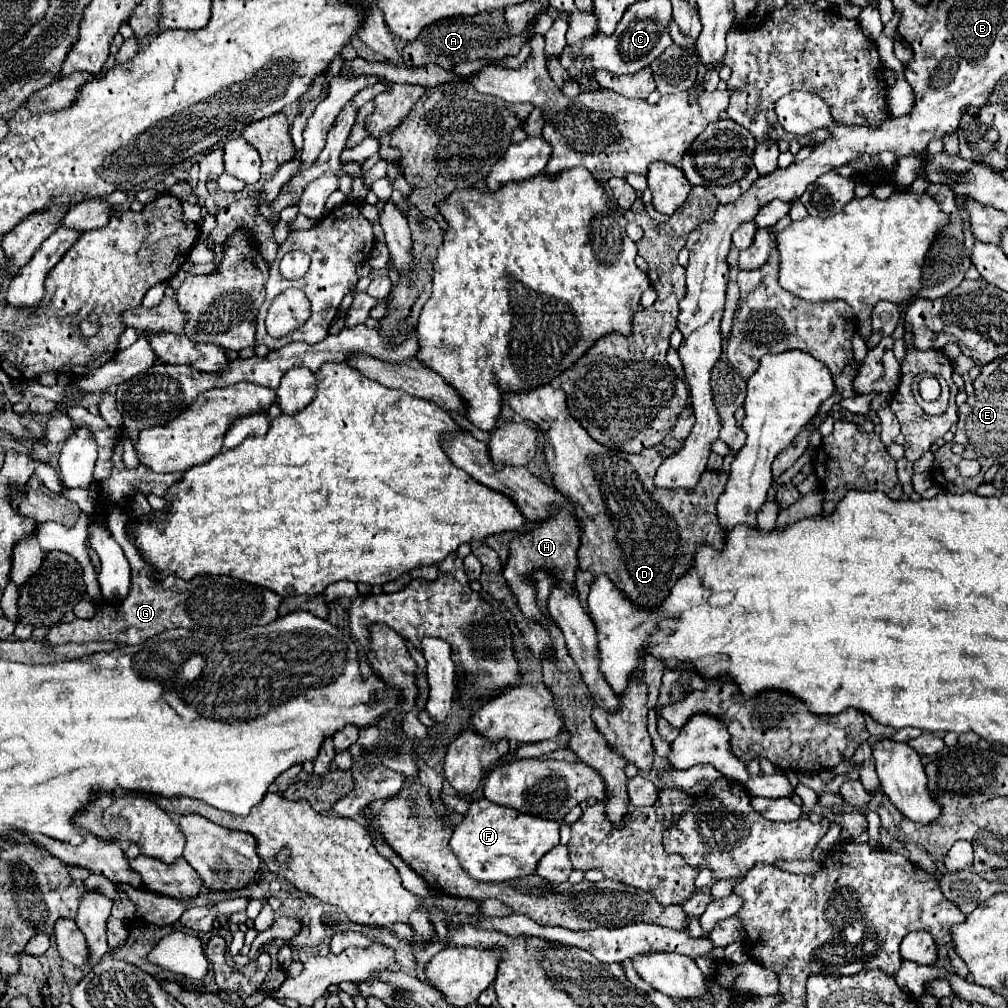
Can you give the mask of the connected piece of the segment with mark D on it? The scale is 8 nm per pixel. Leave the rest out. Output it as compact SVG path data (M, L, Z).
M549 384L529 392L517 392L515 396L507 394L503 398L505 404L509 404L523 420L533 422L543 434L543 454L553 488L575 508L581 526L575 590L583 606L593 578L607 574L637 606L651 610L689 570L699 546L711 544L717 550L723 548L715 506L729 480L727 472L705 470L691 490L657 488L653 476L661 462L675 450L659 444L633 456L591 440L569 414L565 392L555 390Z

